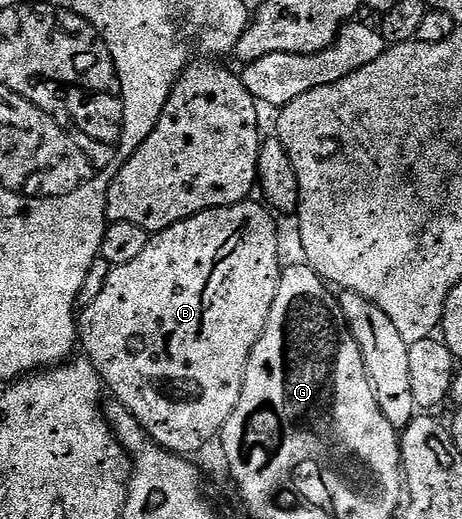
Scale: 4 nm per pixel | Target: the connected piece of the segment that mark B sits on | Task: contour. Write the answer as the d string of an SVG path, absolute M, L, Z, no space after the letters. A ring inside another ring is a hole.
M254 199L242 200L239 204L225 206L224 208L210 208L199 212L196 216L190 216L177 221L163 232L154 233L141 253L141 258L133 258L133 262L116 264L110 269L107 281L103 289L91 300L91 305L81 312L81 348L84 348L86 359L99 372L104 385L115 395L114 399L122 404L144 432L155 441L156 444L174 452L176 456L190 457L190 452L199 452L211 439L222 433L225 422L233 414L237 402L241 402L241 394L245 386L245 374L249 366L249 358L257 346L257 342L263 337L267 323L273 310L273 302L277 298L279 289L279 228L275 225L276 217L262 203L254 204Z

